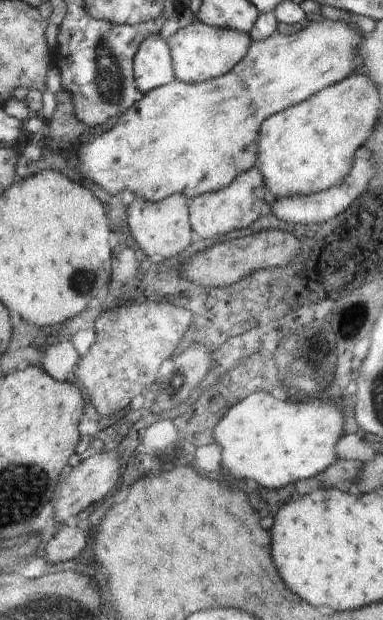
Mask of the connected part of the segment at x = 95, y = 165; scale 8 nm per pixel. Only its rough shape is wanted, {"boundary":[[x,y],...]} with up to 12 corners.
{"boundary":[[310,21],[148,91],[81,147],[109,193],[192,199],[257,165],[265,118],[361,69]]}

